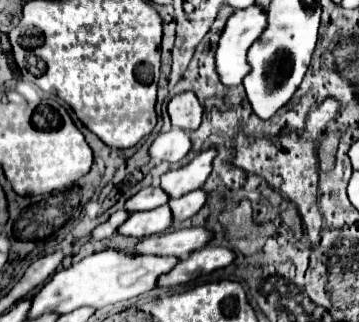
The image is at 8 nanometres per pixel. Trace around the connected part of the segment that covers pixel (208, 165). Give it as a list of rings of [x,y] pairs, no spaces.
[[[214,149],[204,151],[196,155],[196,159],[192,159],[188,165],[164,173],[160,179],[160,187],[166,191],[166,195],[170,195],[170,199],[176,199],[194,189],[200,189],[212,171],[214,155],[216,155]]]

